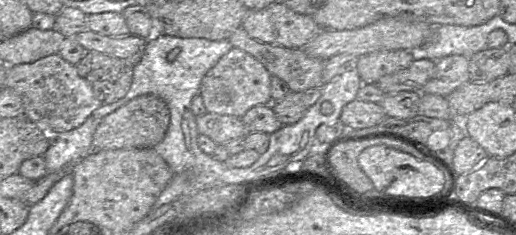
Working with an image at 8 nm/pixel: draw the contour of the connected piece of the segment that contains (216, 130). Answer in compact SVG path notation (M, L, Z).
M205 113L196 117L196 123L199 134L209 137L217 145L246 136L241 118L235 116Z

